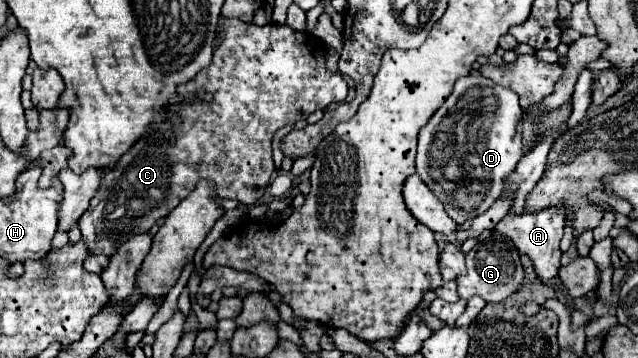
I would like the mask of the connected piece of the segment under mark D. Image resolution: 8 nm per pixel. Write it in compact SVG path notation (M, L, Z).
M470 74L456 82L454 92L422 128L416 172L456 224L486 212L502 194L504 180L522 158L522 113L516 92Z

